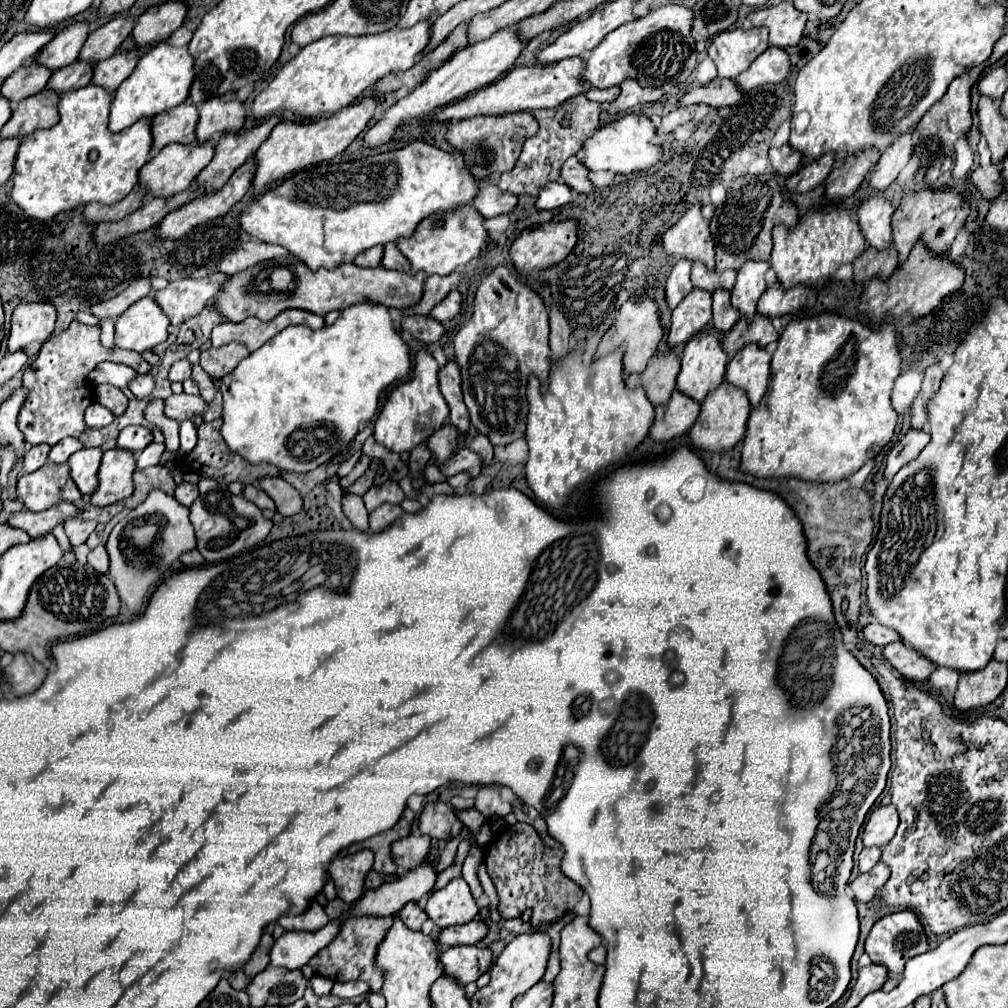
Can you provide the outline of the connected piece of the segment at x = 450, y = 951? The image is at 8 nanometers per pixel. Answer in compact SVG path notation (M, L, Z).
M451 946L441 952L439 964L443 974L457 980L457 984L465 986L475 982L493 962L493 954L487 948L477 946Z

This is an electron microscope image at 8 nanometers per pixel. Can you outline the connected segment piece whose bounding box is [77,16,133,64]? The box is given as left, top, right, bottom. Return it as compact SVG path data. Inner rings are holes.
M121 16L113 18L111 22L103 24L101 28L89 32L83 48L79 50L77 60L97 64L101 60L111 58L117 52L119 44L131 34L131 30L133 30L131 18L121 18Z

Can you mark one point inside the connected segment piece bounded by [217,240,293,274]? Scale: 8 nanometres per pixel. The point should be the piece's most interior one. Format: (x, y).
(253, 252)

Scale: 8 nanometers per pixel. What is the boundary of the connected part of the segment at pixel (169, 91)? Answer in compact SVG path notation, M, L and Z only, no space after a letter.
M167 42L153 46L145 56L139 58L133 74L121 82L121 86L113 92L111 114L109 114L109 130L121 132L135 124L139 118L151 118L159 112L179 106L187 98L187 88L193 80L193 60L187 52L187 46L175 48Z

